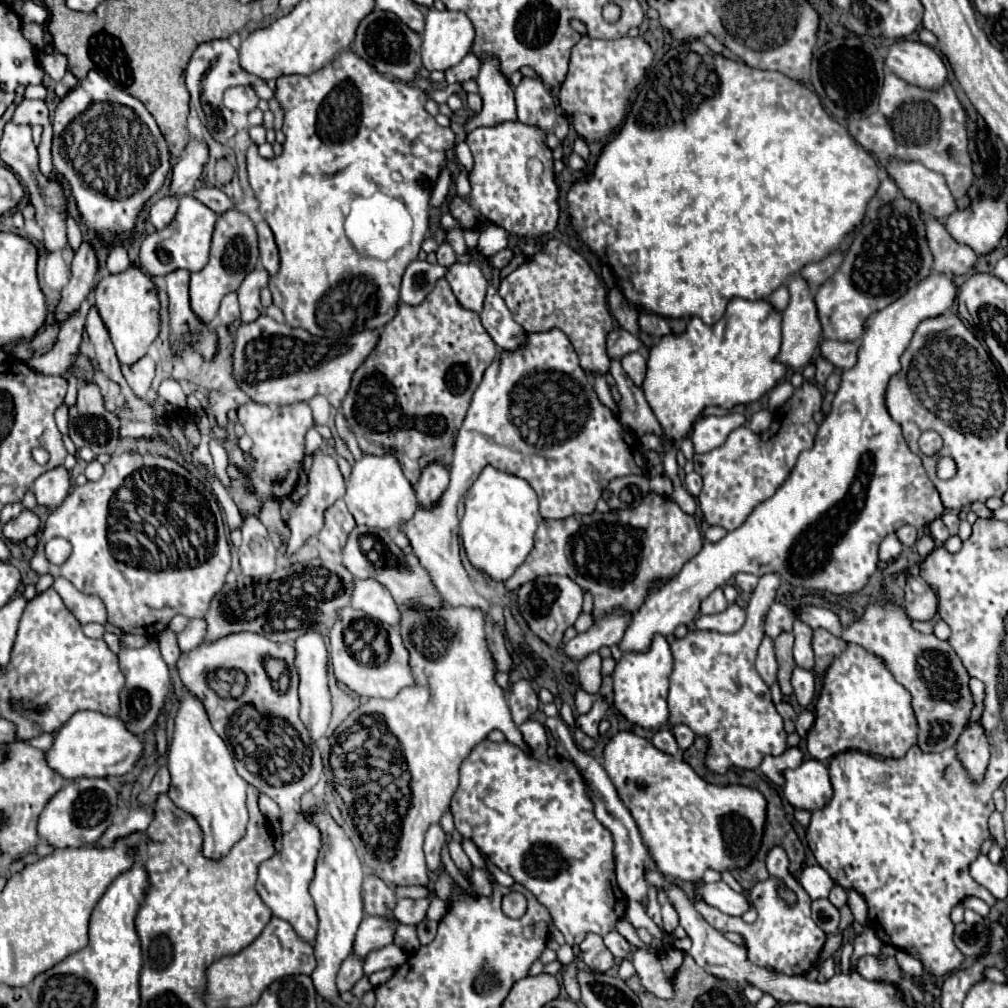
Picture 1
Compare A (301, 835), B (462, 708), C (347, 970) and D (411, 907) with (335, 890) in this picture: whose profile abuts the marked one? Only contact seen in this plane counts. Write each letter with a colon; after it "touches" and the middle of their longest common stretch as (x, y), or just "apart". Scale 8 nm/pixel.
A: touches (314, 873)
B: touches (355, 847)
C: touches (338, 972)
D: apart

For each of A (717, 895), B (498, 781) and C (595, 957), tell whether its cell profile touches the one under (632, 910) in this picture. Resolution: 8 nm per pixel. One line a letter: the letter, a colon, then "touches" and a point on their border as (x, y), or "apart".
A: apart
B: touches (625, 908)
C: apart

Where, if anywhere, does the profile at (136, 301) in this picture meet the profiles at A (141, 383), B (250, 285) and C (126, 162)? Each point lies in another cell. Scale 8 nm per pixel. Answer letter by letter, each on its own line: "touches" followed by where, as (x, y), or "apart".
A: touches (135, 361)
B: apart
C: apart

